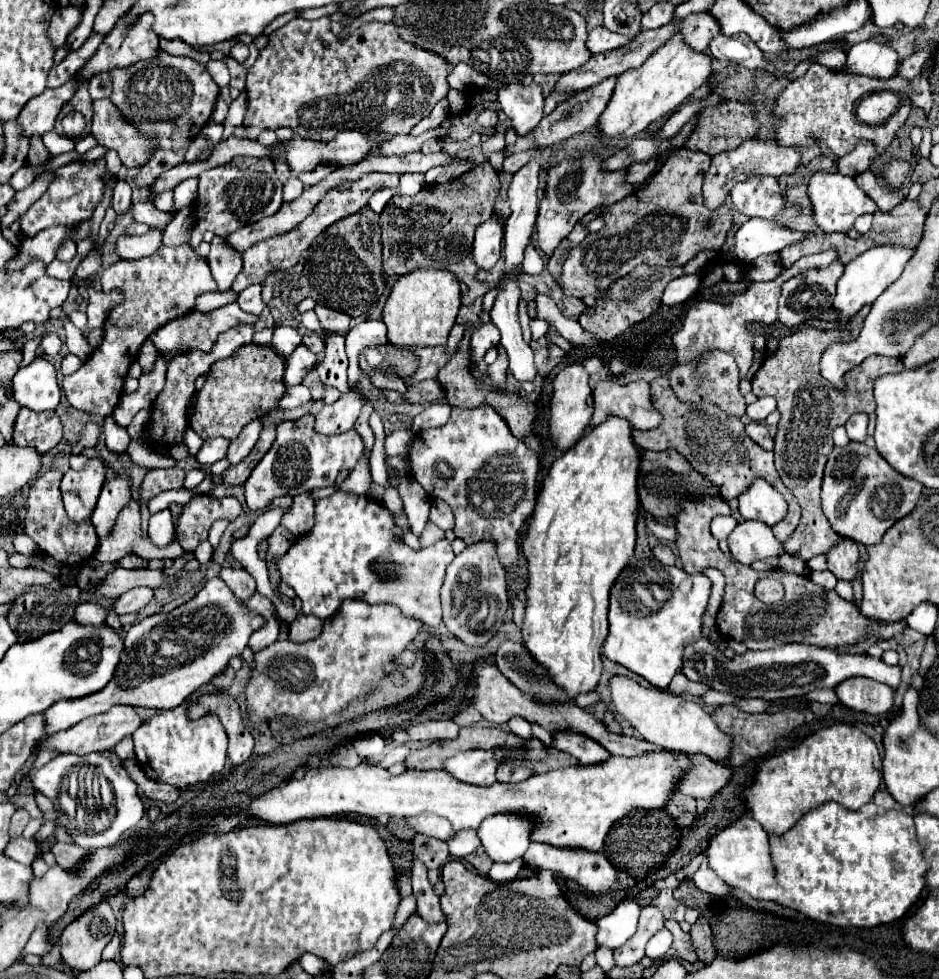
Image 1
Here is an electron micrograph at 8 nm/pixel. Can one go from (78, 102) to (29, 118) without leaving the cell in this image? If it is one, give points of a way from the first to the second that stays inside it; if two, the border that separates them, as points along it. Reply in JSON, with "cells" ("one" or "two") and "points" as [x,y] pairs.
{"cells":"two","points":[[54,129],[55,122],[57,121],[56,118],[58,117],[58,114],[60,113],[62,106],[73,98],[73,95],[75,95],[78,82]]}

